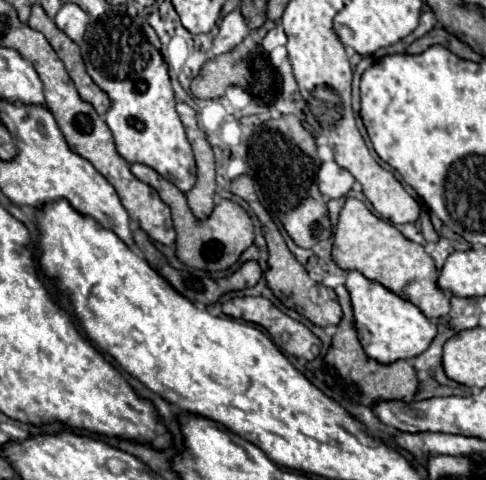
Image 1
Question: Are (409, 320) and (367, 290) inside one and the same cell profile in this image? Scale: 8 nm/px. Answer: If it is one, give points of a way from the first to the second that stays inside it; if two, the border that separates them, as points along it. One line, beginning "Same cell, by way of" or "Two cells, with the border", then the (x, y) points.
Same cell, by way of (369, 309)

